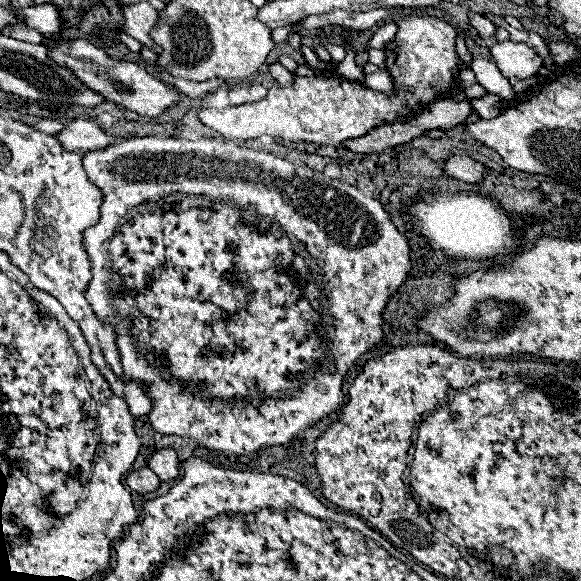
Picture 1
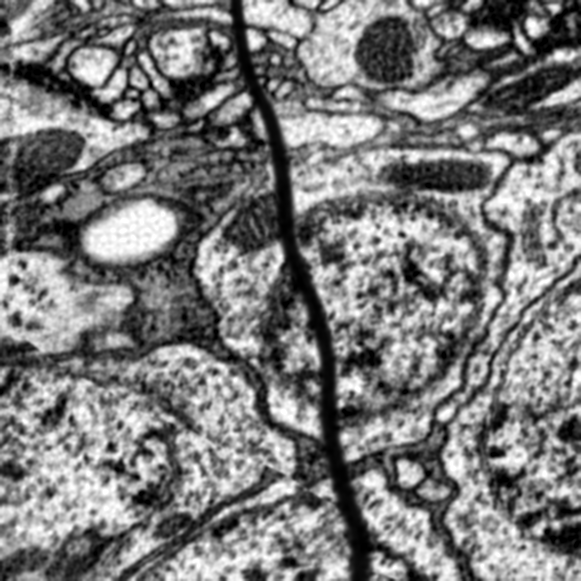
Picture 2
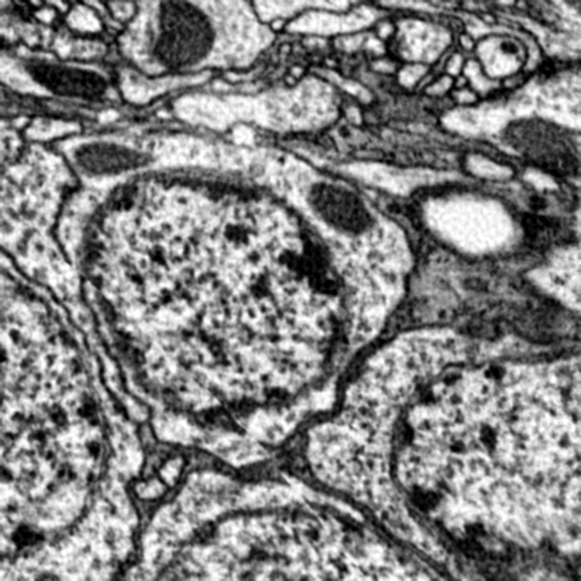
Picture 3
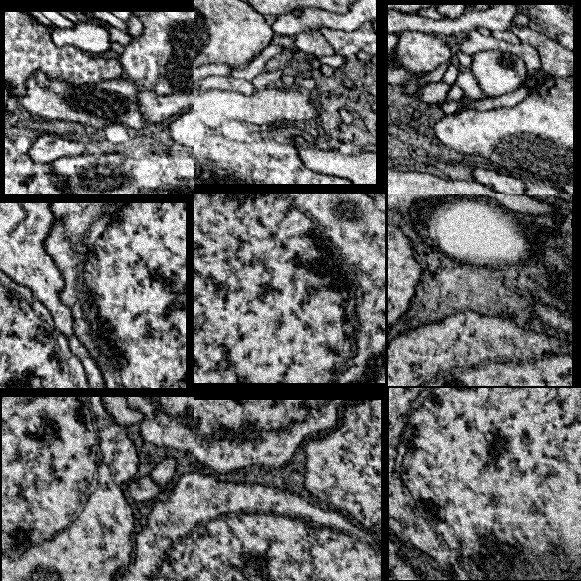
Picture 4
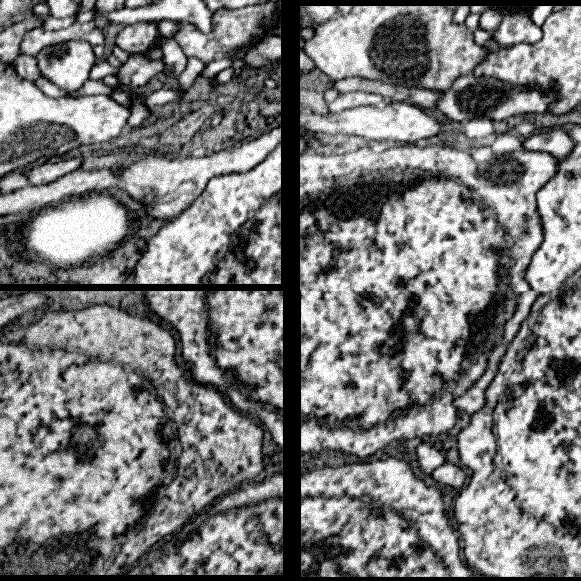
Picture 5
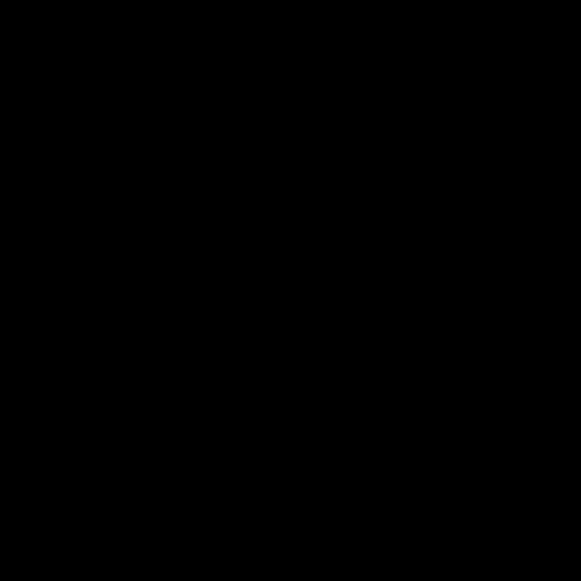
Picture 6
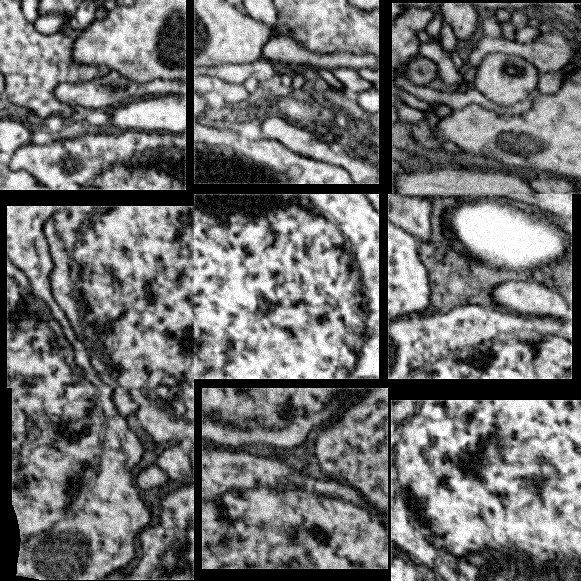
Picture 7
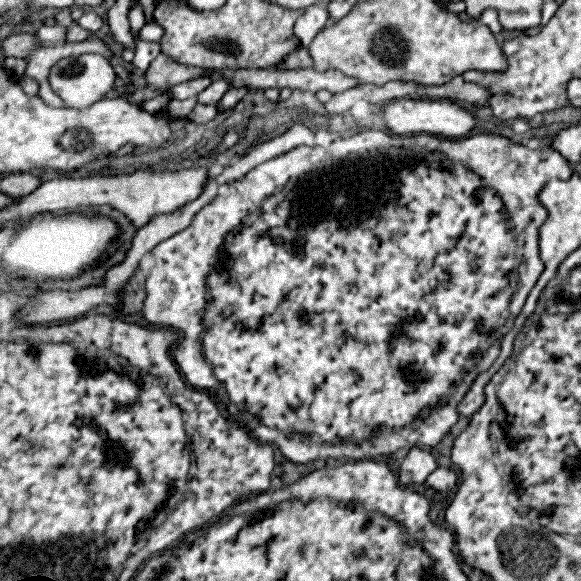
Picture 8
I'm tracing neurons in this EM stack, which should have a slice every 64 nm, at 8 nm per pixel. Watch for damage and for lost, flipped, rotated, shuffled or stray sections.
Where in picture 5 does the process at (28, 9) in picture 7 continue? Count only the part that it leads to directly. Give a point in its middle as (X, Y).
(537, 14)

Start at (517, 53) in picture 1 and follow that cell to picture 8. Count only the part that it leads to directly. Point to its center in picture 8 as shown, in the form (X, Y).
(78, 81)

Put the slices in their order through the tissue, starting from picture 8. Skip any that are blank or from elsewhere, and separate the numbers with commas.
8, 7, 5, 4, 3, 2, 1

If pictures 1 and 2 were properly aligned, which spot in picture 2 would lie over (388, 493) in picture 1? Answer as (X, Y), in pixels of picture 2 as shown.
(191, 485)

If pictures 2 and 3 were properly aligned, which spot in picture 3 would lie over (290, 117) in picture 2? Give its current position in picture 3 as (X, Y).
(273, 99)

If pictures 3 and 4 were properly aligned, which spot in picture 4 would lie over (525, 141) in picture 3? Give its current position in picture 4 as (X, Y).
(525, 154)

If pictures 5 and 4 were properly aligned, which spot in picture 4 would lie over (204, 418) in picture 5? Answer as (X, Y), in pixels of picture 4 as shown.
(361, 436)

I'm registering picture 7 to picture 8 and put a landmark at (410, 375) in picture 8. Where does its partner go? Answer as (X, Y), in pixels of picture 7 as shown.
(176, 387)

